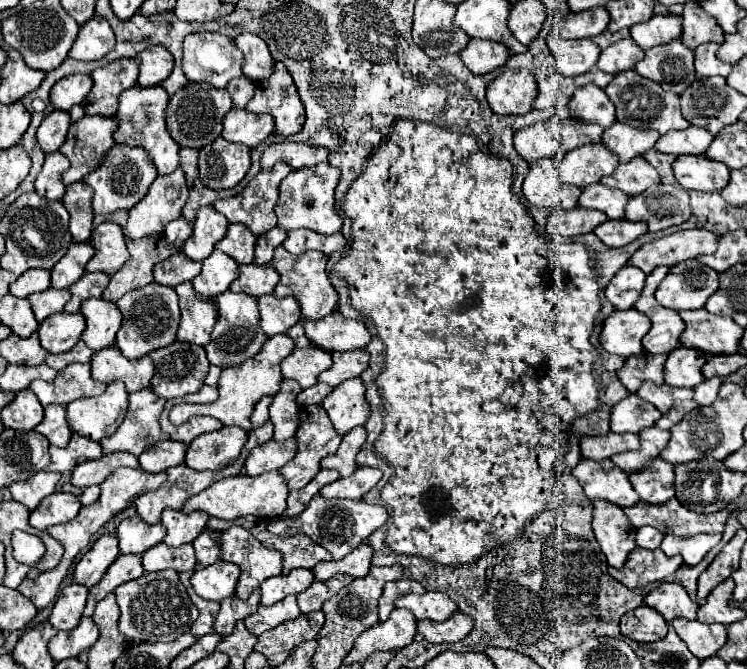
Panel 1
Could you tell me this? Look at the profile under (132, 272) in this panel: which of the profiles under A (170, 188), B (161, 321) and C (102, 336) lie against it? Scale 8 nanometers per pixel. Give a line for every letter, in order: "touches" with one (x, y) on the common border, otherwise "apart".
A: touches (144, 237)
B: touches (133, 290)
C: touches (108, 300)

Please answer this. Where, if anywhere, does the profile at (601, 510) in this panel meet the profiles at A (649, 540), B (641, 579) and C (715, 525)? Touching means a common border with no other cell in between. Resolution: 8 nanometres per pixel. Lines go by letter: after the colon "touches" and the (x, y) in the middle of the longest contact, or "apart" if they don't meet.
A: touches (635, 537)
B: touches (627, 559)
C: touches (628, 519)

